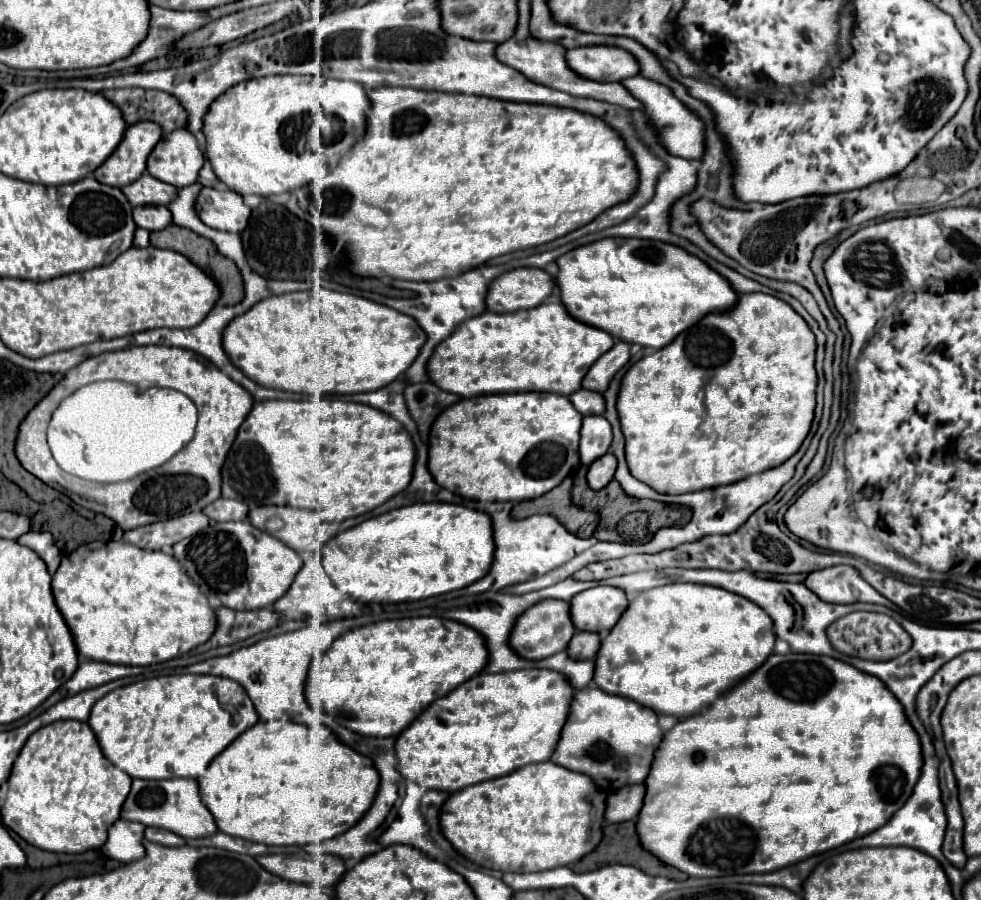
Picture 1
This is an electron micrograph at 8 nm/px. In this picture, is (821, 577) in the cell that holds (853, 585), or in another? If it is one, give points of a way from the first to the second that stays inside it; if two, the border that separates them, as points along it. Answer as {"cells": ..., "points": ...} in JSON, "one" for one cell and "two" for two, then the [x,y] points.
{"cells":"one","points":[[852,578],[826,588]]}

